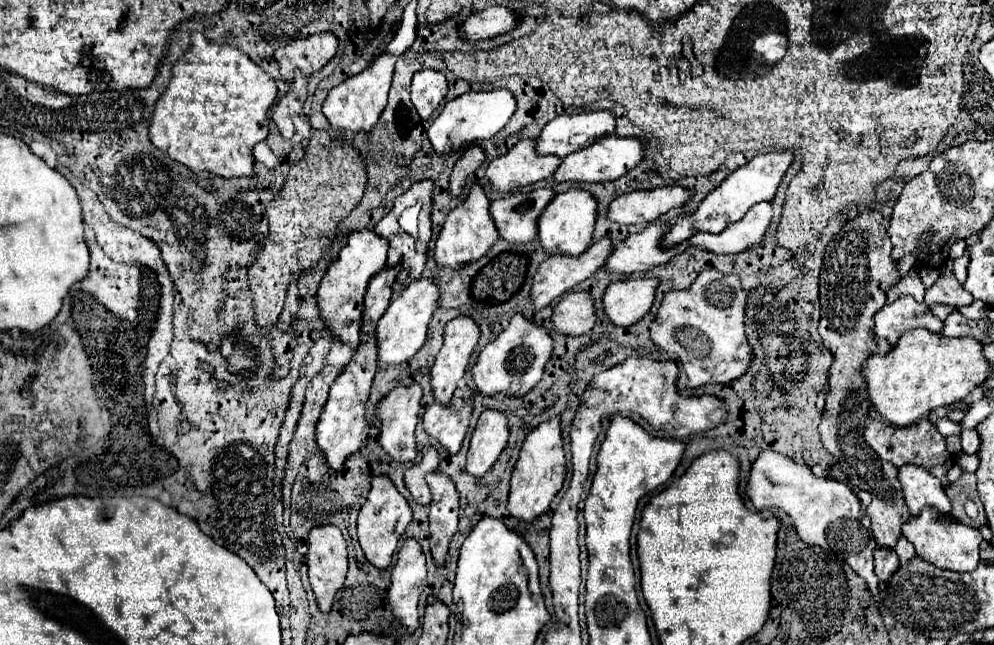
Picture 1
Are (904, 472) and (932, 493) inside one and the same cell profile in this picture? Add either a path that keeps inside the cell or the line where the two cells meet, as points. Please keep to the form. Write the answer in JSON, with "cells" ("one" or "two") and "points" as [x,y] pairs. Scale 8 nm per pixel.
{"cells":"one","points":[[908,482],[920,493]]}

